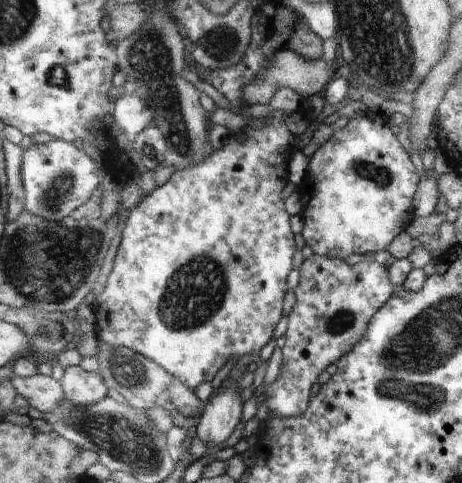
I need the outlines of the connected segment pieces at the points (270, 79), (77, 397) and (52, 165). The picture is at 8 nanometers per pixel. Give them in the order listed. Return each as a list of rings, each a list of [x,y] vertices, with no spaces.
[[[285,48],[274,56],[270,66],[264,68],[264,72],[254,82],[250,82],[248,86],[242,88],[242,103],[244,105],[269,104],[278,88],[292,89],[307,98],[323,93],[334,77],[335,73],[331,69],[331,65],[326,64],[324,60],[304,60],[302,54],[296,54],[293,50]]]
[[[80,365],[66,366],[60,384],[65,396],[74,404],[100,403],[108,394],[108,386],[104,384],[98,372],[86,371]]]
[[[53,139],[46,143],[31,144],[24,150],[20,166],[25,209],[42,220],[60,222],[66,216],[88,202],[100,184],[94,160],[74,145]]]

